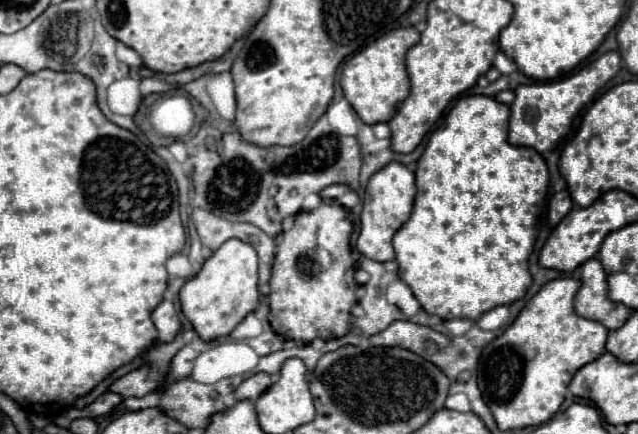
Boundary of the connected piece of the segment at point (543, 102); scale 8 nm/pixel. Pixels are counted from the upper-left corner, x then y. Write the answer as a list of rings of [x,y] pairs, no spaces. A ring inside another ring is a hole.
[[[608,51],[562,81],[520,85],[516,89],[516,99],[510,105],[508,141],[516,147],[532,147],[538,153],[554,149],[558,145],[558,141],[572,131],[574,117],[594,99],[594,95],[612,77],[616,77],[618,71],[620,71],[620,53]]]

